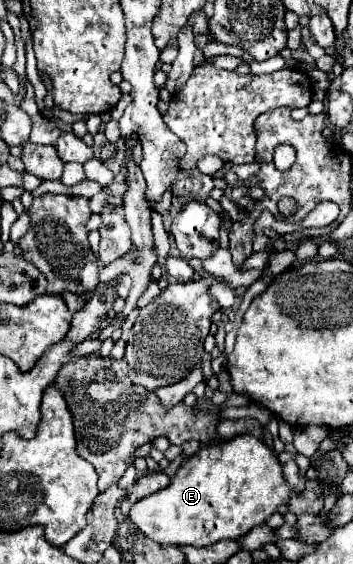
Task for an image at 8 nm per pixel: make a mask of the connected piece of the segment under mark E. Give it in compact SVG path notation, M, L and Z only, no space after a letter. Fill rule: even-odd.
M242 435L230 441L216 441L216 445L206 445L196 455L188 457L172 477L170 485L138 501L128 517L146 537L162 545L206 547L216 543L216 539L240 539L252 527L264 525L280 505L288 503L290 493L292 489L282 475L282 465L276 455L272 455L272 451L254 435Z

